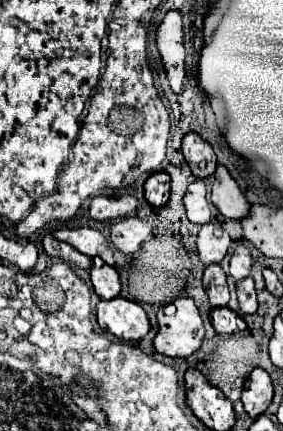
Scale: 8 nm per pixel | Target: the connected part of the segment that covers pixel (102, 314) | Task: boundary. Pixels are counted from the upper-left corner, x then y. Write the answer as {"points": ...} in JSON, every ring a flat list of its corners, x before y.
{"points":[[122,296,112,300,100,300,96,306,98,326,122,340,140,340,148,334,150,322,144,308]]}

